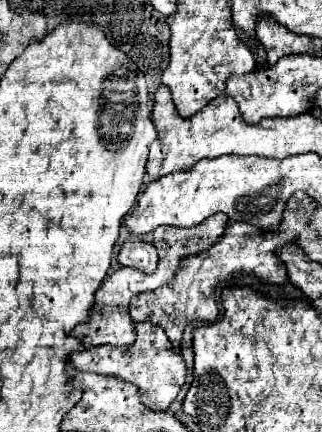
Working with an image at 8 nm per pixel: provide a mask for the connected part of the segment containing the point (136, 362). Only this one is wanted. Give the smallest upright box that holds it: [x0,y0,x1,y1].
[70,322,186,410]

